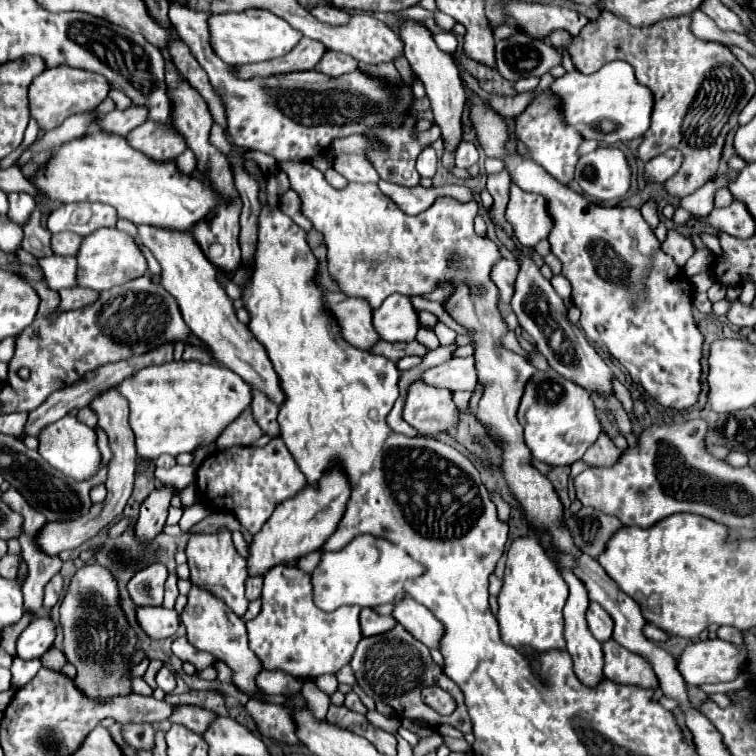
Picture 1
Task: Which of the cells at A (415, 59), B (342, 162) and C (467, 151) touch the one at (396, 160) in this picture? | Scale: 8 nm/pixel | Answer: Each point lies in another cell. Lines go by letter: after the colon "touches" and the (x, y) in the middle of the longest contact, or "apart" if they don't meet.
A: touches (438, 127)
B: touches (373, 166)
C: apart

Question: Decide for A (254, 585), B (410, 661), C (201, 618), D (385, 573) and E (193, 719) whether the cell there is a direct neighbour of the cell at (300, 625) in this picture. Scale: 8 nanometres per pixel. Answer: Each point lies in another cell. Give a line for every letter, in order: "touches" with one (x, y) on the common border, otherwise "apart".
A: touches (262, 586)
B: touches (354, 650)
C: touches (252, 648)
D: touches (323, 609)
E: apart

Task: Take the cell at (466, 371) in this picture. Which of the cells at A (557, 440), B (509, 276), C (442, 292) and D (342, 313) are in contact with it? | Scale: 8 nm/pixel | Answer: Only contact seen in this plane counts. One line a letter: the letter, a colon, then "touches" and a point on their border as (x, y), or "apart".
A: apart
B: apart
C: apart
D: apart

